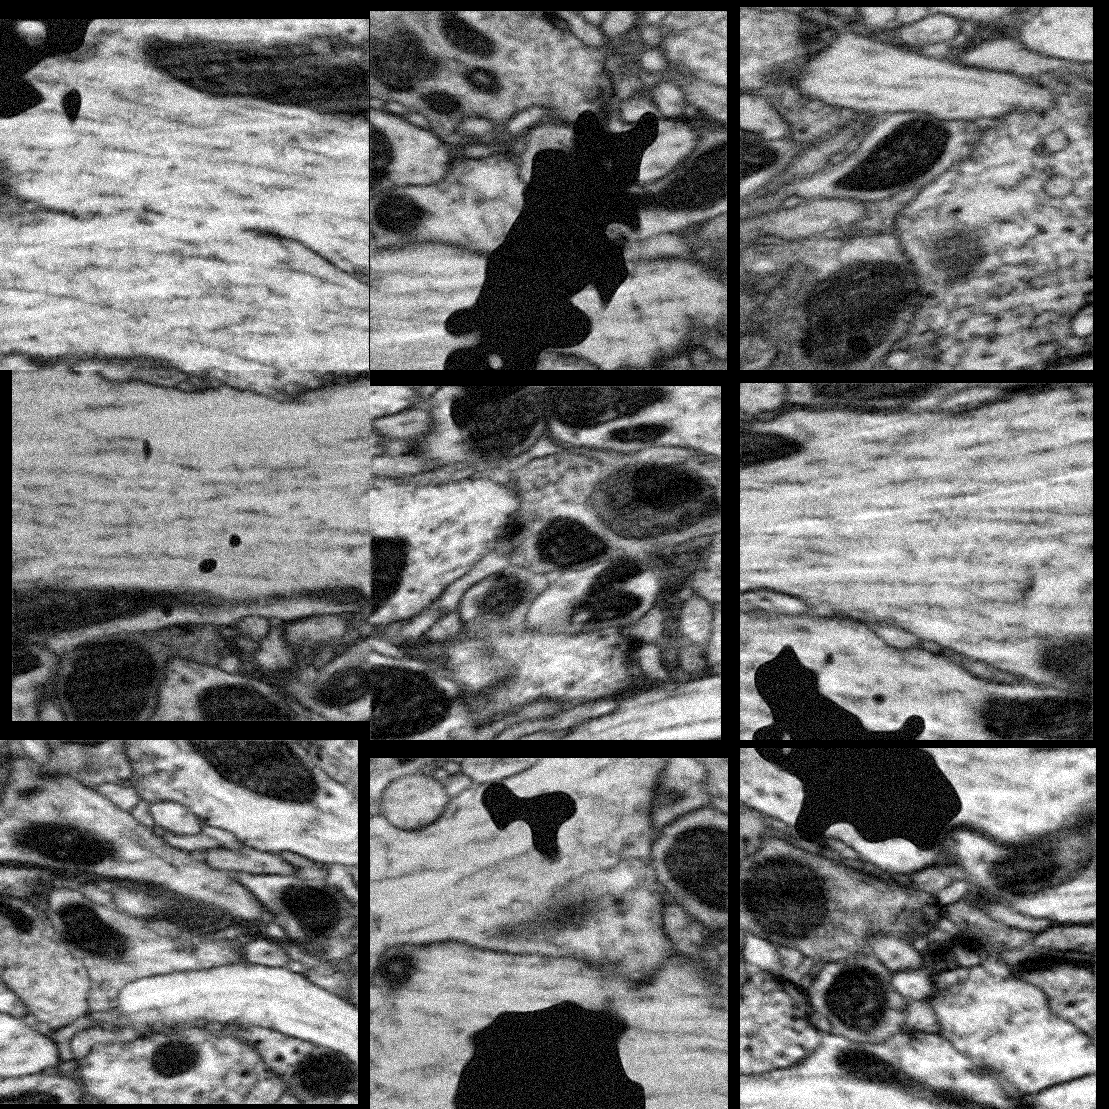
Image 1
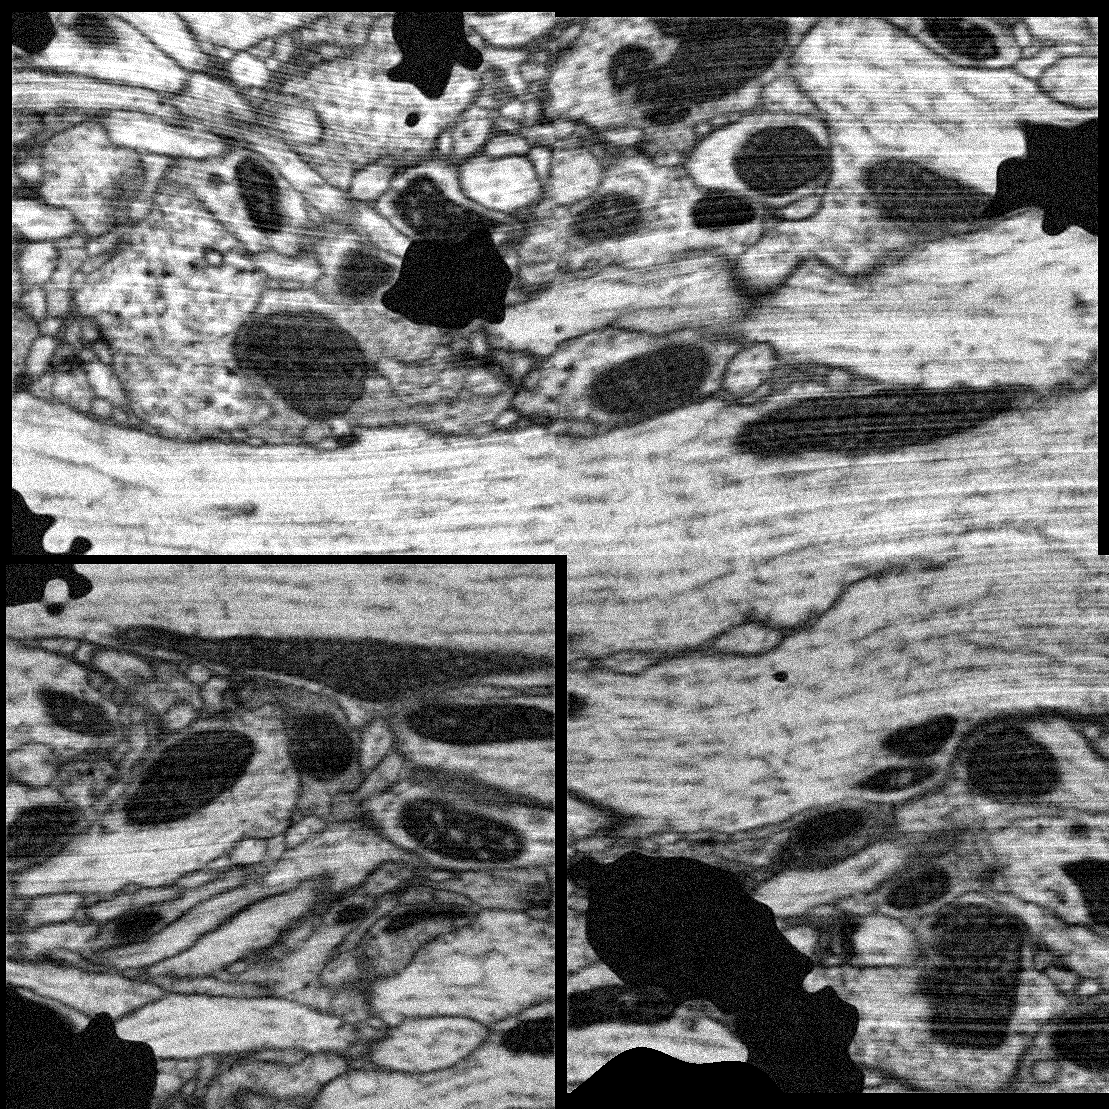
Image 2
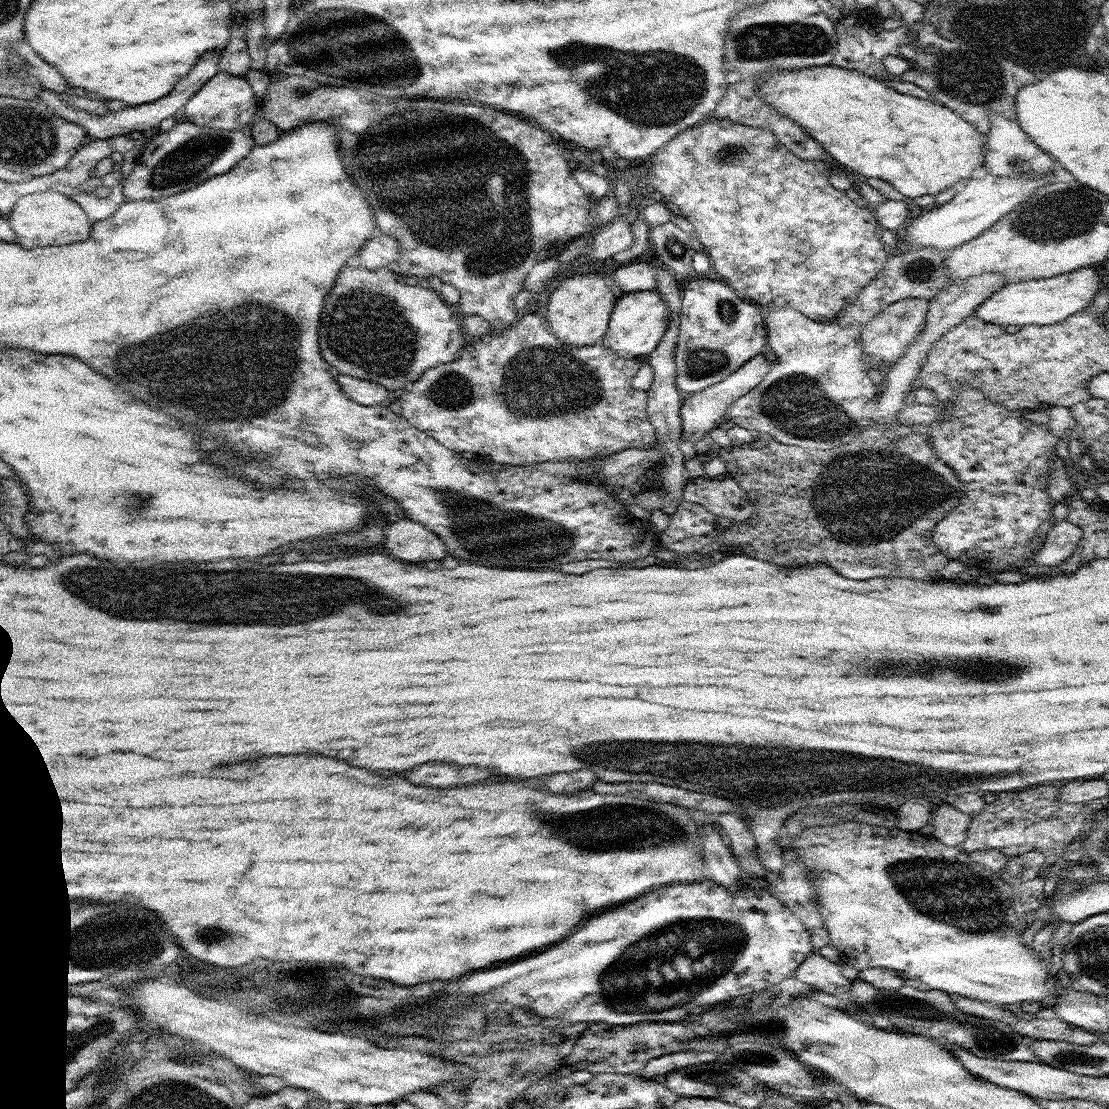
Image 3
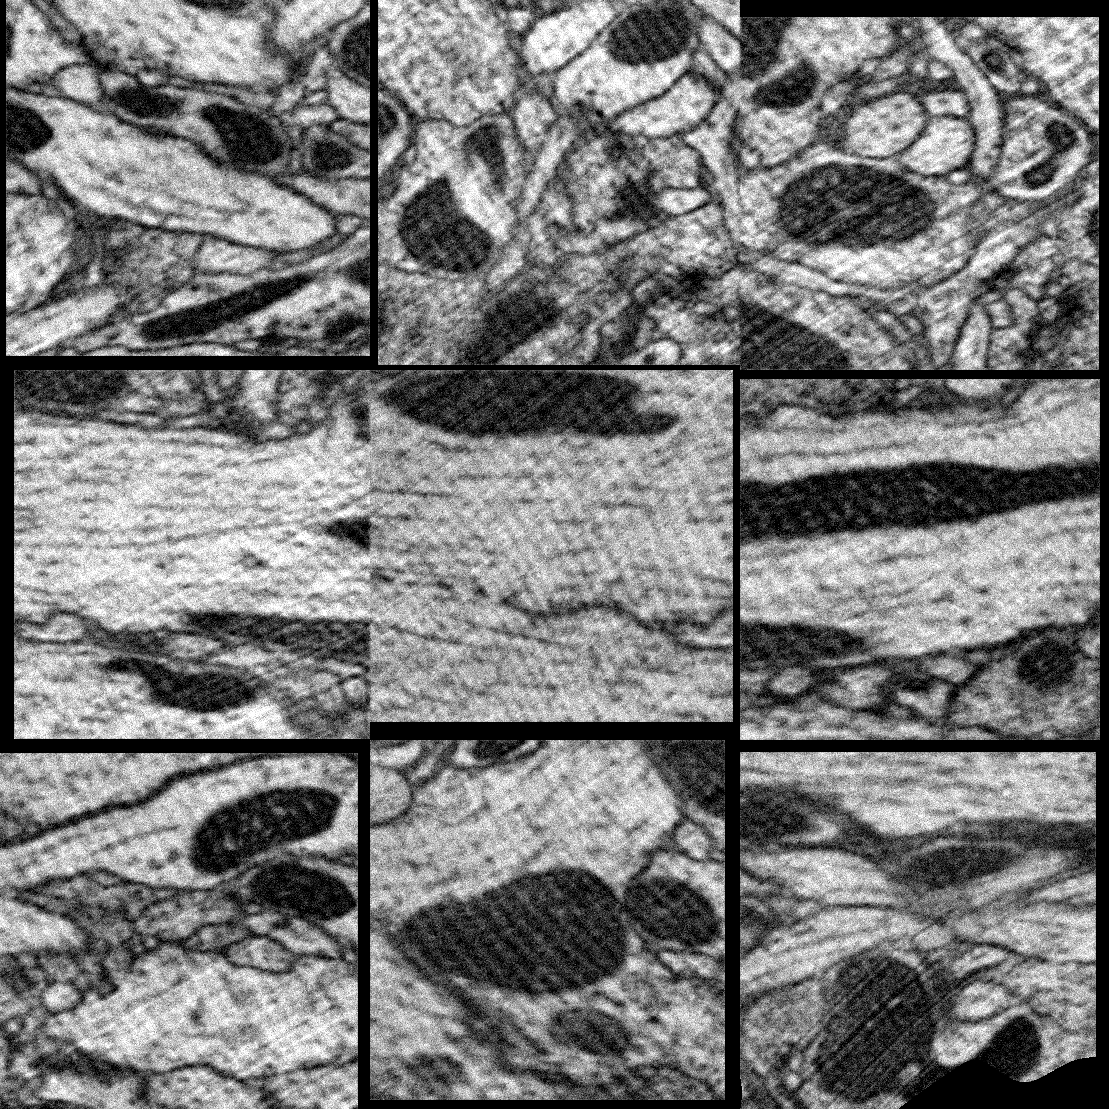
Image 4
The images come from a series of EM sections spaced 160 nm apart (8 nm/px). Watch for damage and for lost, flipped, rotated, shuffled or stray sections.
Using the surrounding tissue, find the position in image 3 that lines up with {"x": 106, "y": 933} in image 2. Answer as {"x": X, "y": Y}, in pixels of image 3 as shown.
{"x": 1045, "y": 1054}

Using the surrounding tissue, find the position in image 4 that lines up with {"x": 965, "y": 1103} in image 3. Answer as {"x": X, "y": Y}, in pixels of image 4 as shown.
{"x": 227, "y": 212}

